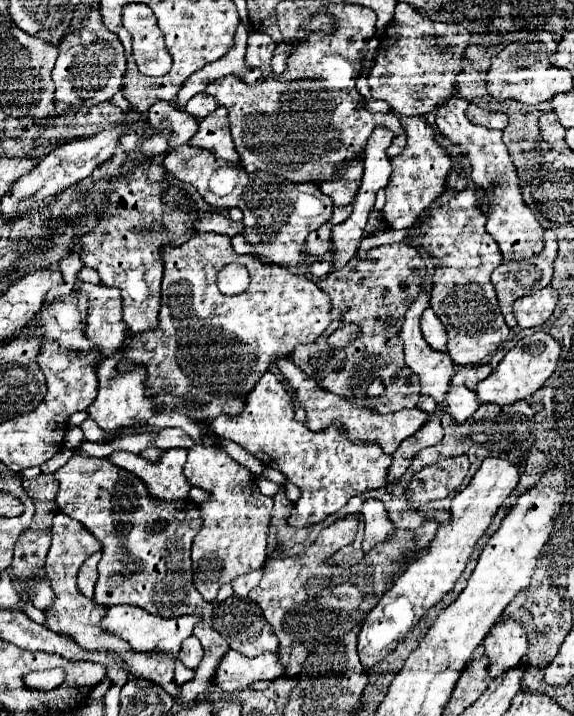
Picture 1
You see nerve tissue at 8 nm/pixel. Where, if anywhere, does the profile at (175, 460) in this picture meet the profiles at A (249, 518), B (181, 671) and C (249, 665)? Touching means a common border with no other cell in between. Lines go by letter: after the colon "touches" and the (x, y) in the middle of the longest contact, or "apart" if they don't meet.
A: touches (182, 469)
B: apart
C: apart

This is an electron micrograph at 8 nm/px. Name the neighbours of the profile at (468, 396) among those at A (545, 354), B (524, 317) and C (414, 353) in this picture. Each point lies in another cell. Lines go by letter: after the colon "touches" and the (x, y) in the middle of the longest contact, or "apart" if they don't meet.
A: touches (476, 397)
B: apart
C: touches (446, 394)

